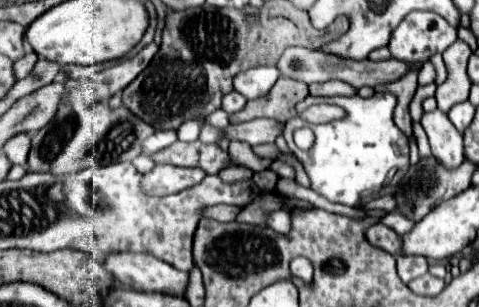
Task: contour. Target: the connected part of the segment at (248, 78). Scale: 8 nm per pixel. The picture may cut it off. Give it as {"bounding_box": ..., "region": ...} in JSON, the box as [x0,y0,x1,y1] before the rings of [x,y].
{"bounding_box":[234,65,280,99],"region":[[[260,65],[258,69],[246,69],[234,77],[234,89],[246,99],[262,97],[278,81],[280,73],[276,65]]]}

